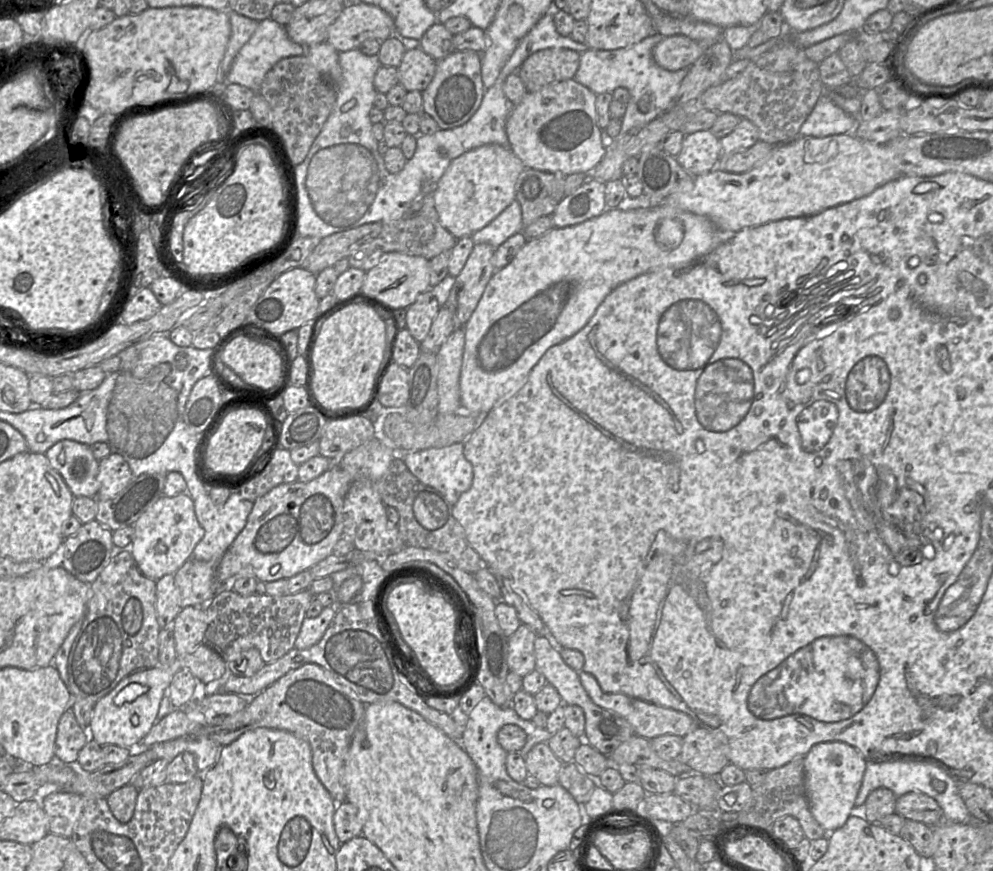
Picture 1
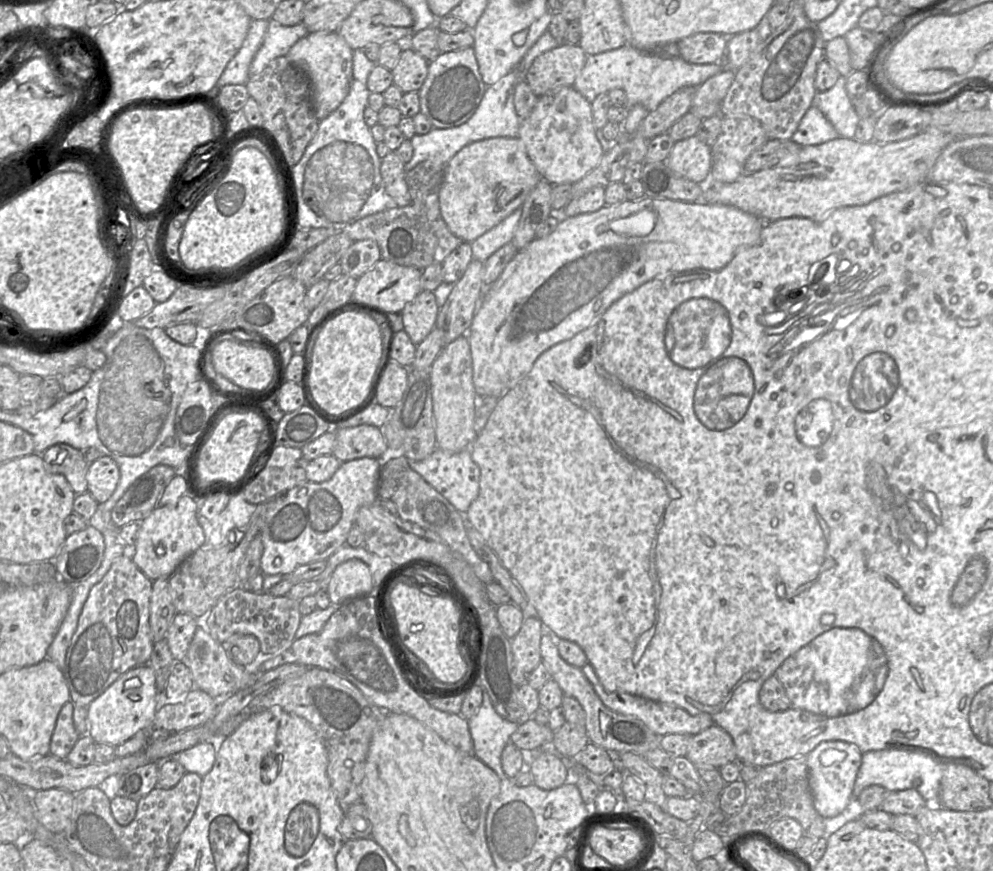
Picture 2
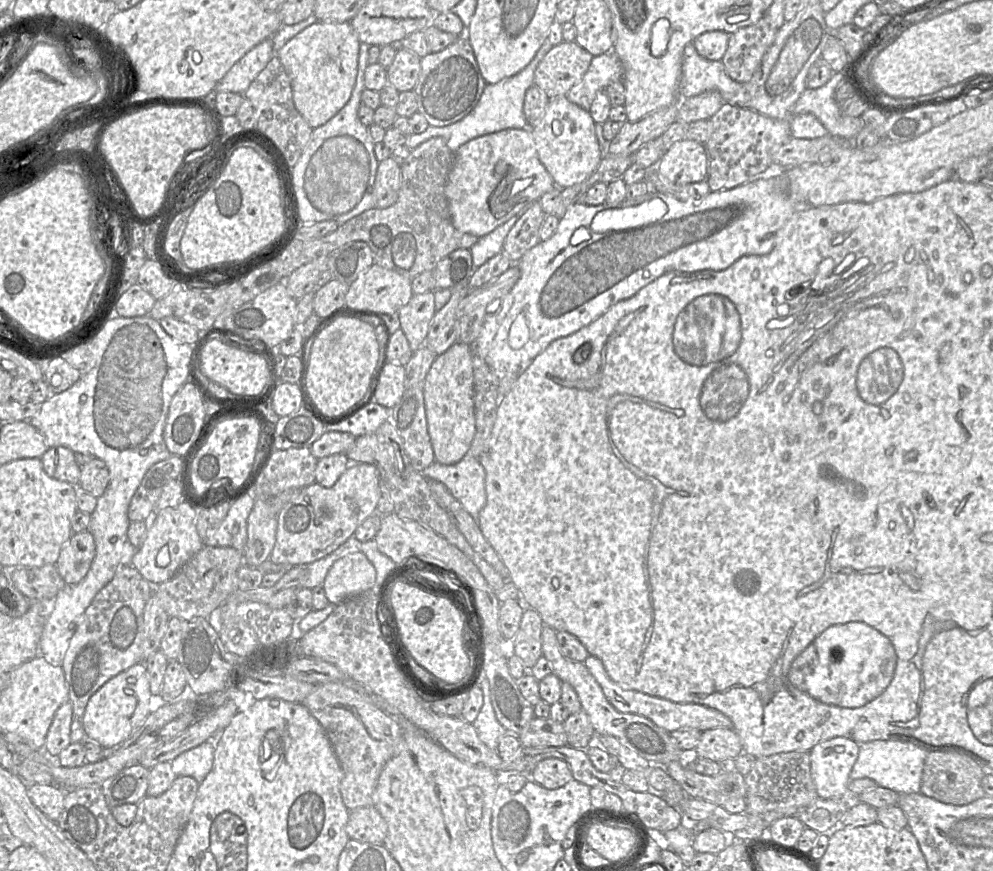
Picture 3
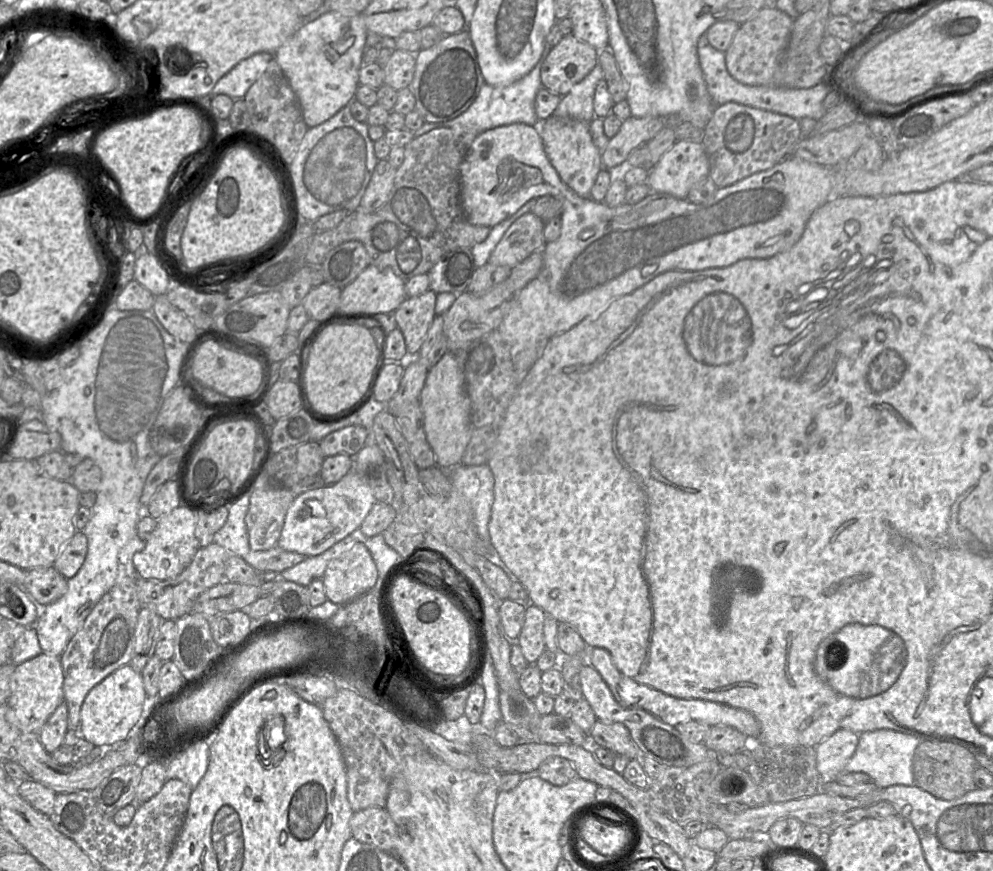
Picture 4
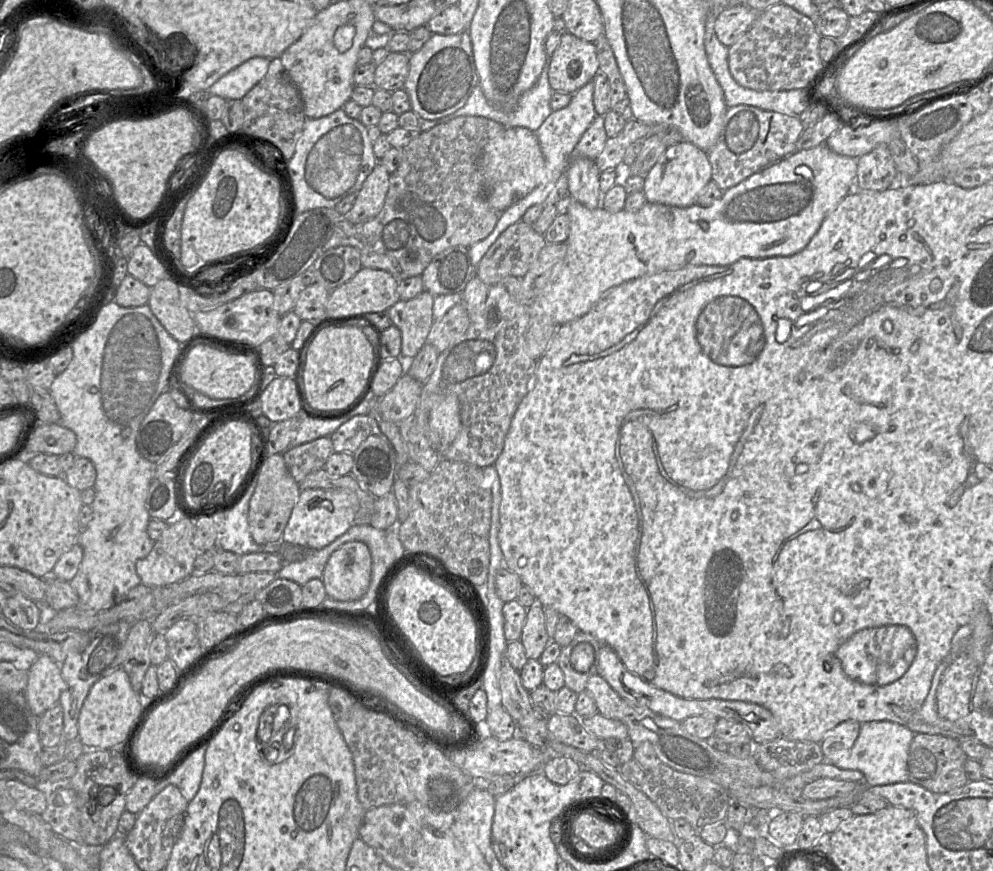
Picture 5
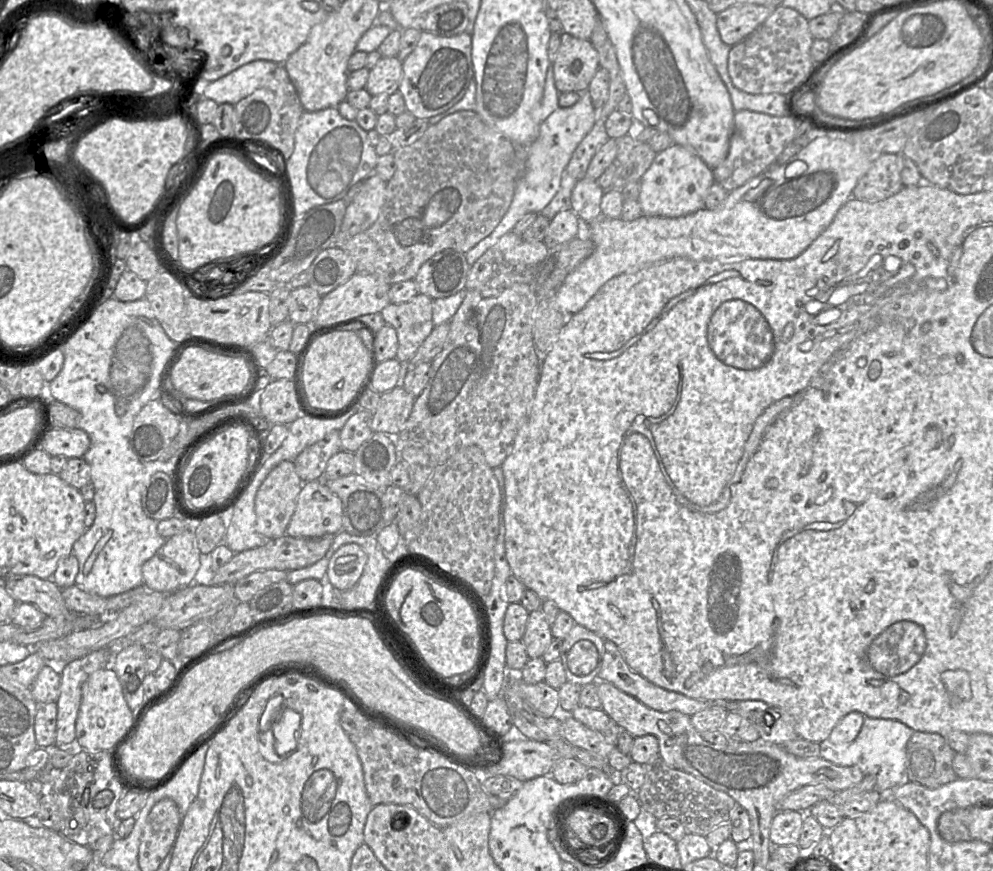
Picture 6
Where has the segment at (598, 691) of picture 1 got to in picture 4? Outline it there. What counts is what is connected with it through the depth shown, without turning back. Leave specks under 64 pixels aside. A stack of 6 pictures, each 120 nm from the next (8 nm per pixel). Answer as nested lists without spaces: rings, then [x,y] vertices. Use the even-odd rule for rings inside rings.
[[[601,647],[589,648],[589,665],[591,665],[603,678],[615,700],[623,708],[642,709],[659,718],[666,724],[675,727],[679,723],[691,720],[713,725],[731,726],[745,734],[752,742],[759,738],[760,724],[750,712],[731,707],[725,704],[696,699],[678,698],[659,691],[647,684],[639,683],[622,674],[614,665],[608,650]]]

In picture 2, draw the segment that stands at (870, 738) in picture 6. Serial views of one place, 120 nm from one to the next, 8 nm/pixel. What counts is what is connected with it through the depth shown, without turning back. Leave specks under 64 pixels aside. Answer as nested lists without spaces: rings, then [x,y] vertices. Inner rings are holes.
[[[899,745],[879,751],[868,751],[862,754],[861,766],[858,770],[852,790],[852,801],[868,786],[879,785],[887,792],[906,789],[916,790],[927,804],[938,803],[938,793],[942,776],[941,765],[930,757],[930,751],[909,745]]]

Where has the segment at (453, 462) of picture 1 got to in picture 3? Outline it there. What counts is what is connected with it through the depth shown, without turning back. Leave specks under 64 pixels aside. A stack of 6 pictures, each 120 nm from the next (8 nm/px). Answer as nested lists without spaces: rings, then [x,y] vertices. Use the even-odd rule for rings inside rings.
[[[466,454],[452,465],[432,463],[421,472],[428,480],[443,483],[463,508],[477,521],[486,503],[485,469],[478,458]]]

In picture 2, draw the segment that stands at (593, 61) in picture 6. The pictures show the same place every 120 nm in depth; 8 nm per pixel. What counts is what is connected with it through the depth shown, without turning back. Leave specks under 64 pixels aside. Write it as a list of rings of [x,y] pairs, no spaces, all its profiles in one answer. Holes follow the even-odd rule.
[[[567,42],[539,55],[527,71],[525,82],[538,96],[573,86],[584,67],[587,55],[582,48]]]

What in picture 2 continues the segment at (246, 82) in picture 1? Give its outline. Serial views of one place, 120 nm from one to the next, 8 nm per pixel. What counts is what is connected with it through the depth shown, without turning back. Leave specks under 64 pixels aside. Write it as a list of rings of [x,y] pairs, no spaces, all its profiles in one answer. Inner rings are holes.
[[[272,18],[264,41],[249,67],[249,77],[259,74],[275,58],[286,56],[290,48],[308,34],[306,26],[282,26]]]

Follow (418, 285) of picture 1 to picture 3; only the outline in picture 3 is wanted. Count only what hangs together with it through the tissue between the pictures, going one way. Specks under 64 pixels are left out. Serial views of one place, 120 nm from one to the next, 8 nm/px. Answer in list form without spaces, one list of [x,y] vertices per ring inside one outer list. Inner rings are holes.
[[[373,263],[349,284],[343,305],[381,314],[398,313],[414,295],[411,279]]]

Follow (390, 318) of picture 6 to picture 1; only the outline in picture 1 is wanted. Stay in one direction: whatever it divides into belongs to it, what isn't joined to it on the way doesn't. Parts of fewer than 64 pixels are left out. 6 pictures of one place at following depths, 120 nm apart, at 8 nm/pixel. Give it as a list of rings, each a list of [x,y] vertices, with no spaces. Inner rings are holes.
[[[431,288],[421,293],[406,308],[406,329],[418,343],[421,343],[428,334],[439,309],[440,306]]]

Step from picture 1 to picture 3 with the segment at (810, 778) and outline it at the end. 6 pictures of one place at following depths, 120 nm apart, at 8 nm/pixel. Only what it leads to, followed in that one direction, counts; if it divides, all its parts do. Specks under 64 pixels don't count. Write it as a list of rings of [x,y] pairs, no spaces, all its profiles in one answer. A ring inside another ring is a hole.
[[[845,737],[821,741],[810,750],[811,776],[819,798],[847,797],[850,772],[858,753],[859,744]]]

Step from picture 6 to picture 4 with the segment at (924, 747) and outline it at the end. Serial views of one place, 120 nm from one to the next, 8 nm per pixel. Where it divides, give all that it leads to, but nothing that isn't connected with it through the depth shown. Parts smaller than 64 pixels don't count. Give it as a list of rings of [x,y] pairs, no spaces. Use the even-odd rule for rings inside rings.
[[[921,739],[912,760],[914,785],[936,798],[954,800],[976,789],[973,775],[977,767],[972,748],[952,740]]]

